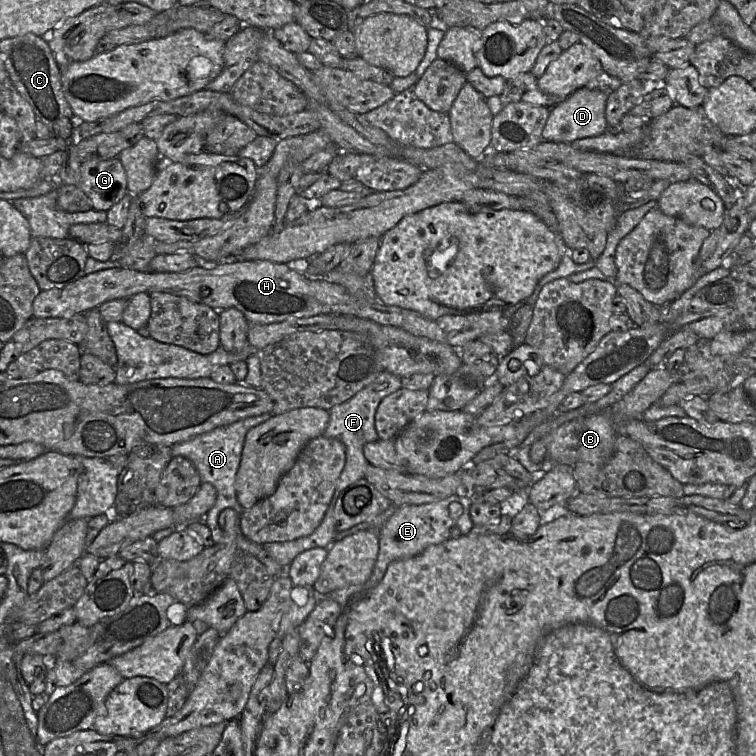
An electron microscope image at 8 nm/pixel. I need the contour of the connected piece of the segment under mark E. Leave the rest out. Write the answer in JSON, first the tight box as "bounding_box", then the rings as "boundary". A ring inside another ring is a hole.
{"bounding_box":[323,495,474,607],"boundary":[[[452,495],[435,503],[398,507],[379,531],[379,552],[370,578],[364,584],[335,590],[323,597],[328,597],[342,607],[346,607],[353,596],[377,586],[391,562],[416,556],[428,546],[448,540],[451,538],[450,528],[454,525],[457,525],[461,535],[469,534],[474,526],[470,517],[471,503],[472,500],[468,496]],[[452,502],[459,503],[463,508],[463,512],[457,521],[454,521],[449,514],[449,505]]]}

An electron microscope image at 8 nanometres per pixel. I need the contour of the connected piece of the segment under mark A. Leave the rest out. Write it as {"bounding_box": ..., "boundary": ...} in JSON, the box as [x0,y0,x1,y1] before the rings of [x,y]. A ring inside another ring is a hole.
{"bounding_box":[172,413,272,544],"boundary":[[[264,413],[260,416],[245,418],[231,425],[216,428],[189,441],[172,446],[172,457],[182,456],[188,458],[196,467],[202,483],[211,483],[217,490],[216,503],[203,518],[204,523],[211,530],[212,539],[215,544],[220,543],[223,537],[223,532],[218,523],[220,513],[227,508],[232,508],[242,517],[244,512],[244,508],[237,499],[235,482],[241,463],[246,435],[250,429],[266,422],[271,416],[272,414]]]}

